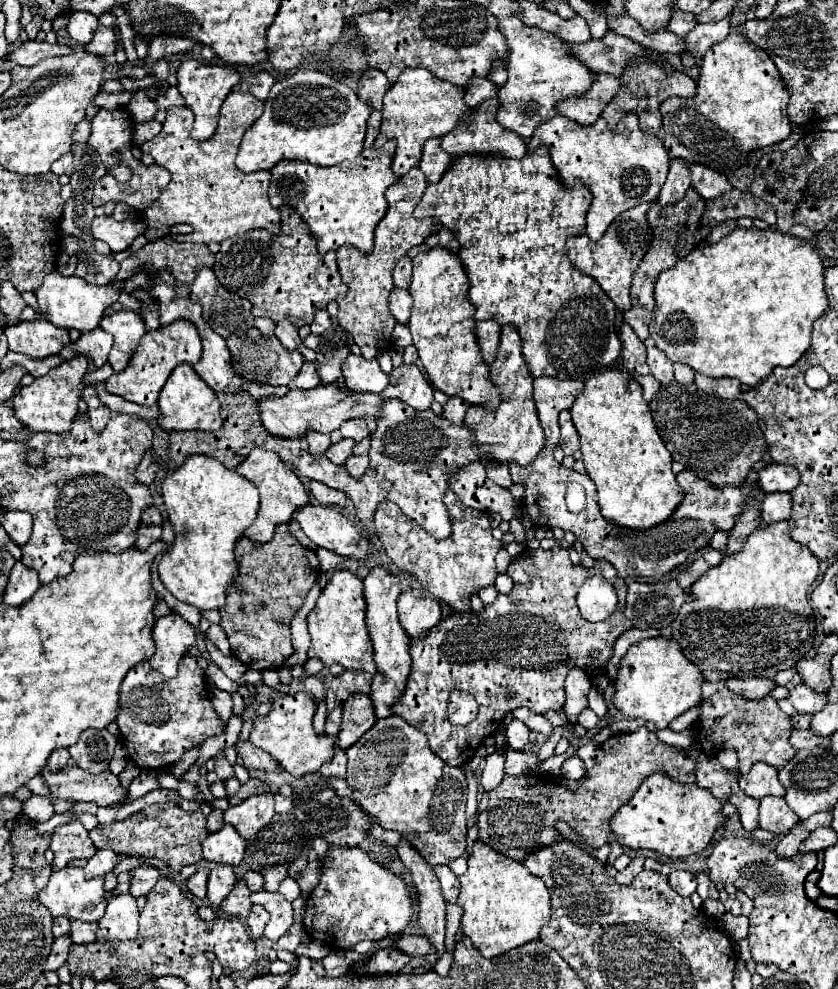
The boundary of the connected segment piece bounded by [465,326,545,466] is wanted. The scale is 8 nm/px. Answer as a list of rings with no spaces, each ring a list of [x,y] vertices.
[[[501,326],[501,346],[495,362],[489,366],[489,378],[501,394],[501,404],[497,406],[495,412],[489,412],[481,406],[471,406],[465,416],[467,426],[475,430],[477,442],[481,444],[479,454],[499,462],[515,460],[521,466],[529,464],[545,446],[545,434],[539,424],[533,400],[533,376],[525,366],[521,354],[521,336],[517,334],[515,326]]]

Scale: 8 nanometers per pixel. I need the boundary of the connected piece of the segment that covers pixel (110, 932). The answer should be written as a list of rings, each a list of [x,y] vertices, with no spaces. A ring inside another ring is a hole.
[[[119,894],[109,898],[107,910],[103,918],[97,922],[99,932],[97,938],[107,942],[127,942],[137,936],[137,920],[139,910],[137,902],[131,894]]]

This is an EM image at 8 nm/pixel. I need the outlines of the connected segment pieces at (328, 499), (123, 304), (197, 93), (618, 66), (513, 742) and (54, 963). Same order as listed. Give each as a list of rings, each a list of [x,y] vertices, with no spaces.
[[[309,480],[309,494],[313,496],[313,500],[317,500],[319,504],[337,504],[337,506],[345,506],[347,496],[341,490],[333,490],[317,480]]]
[[[121,292],[121,296],[119,296],[119,300],[113,304],[113,306],[109,306],[109,310],[105,310],[105,314],[109,314],[109,312],[119,312],[119,310],[133,310],[133,312],[139,312],[139,300],[137,298],[133,298],[129,292]]]
[[[185,60],[179,70],[177,70],[177,88],[185,98],[185,104],[193,110],[195,114],[195,126],[191,130],[191,136],[195,140],[207,140],[215,130],[217,130],[217,120],[219,120],[219,108],[231,88],[239,84],[241,76],[233,66],[219,66],[219,64],[203,64],[199,60]]]
[[[607,32],[603,38],[595,40],[591,38],[585,44],[575,44],[575,42],[565,42],[569,46],[569,52],[577,54],[589,70],[597,72],[607,72],[613,76],[621,76],[625,64],[641,54],[641,44],[635,44],[633,40],[619,36],[615,32]]]
[[[513,720],[507,726],[505,734],[507,734],[507,744],[513,750],[523,750],[527,746],[527,742],[529,742],[529,728],[523,722],[519,722],[519,720]]]
[[[69,936],[57,938],[57,940],[53,942],[53,950],[51,950],[51,954],[49,954],[43,970],[45,970],[45,972],[47,972],[47,970],[59,970],[59,966],[63,966],[65,960],[67,960],[67,954],[69,954],[71,944],[73,944],[73,942],[71,942]]]

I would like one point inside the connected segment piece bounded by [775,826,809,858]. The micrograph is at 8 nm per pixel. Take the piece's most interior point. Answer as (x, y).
(789, 846)

